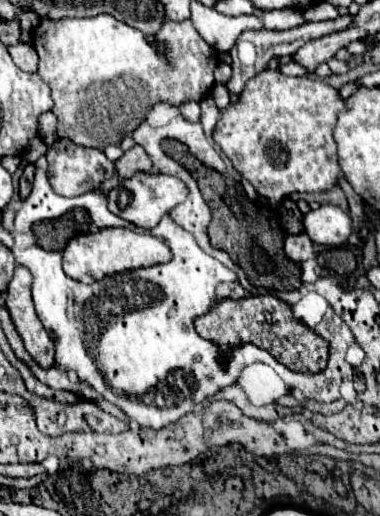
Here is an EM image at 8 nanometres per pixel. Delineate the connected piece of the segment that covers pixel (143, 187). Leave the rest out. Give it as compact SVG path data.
M138 171L130 179L120 179L118 185L108 193L108 209L114 215L118 215L118 217L142 227L142 229L152 229L152 227L156 227L160 223L160 219L172 207L182 203L186 199L186 195L188 195L188 187L180 177Z

